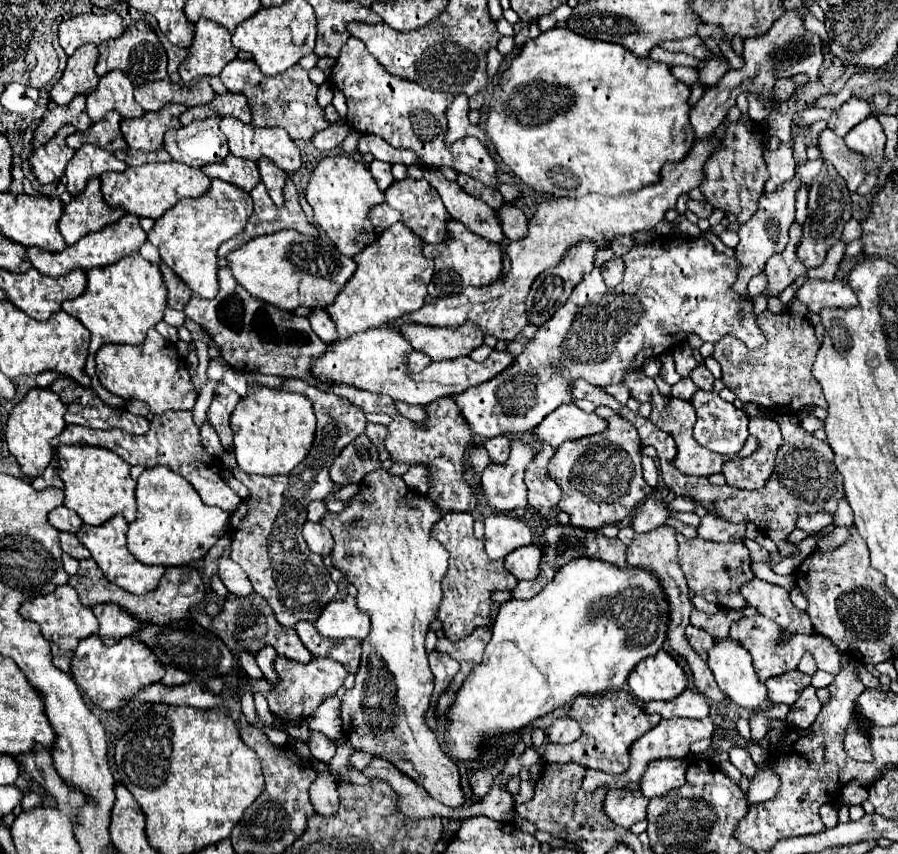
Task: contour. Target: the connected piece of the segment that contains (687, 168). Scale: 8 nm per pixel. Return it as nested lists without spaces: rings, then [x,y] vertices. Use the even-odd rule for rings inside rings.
[[[709,135],[699,139],[693,149],[683,157],[683,161],[667,163],[663,169],[663,179],[657,185],[649,185],[649,189],[641,189],[637,193],[621,193],[619,197],[605,195],[585,195],[581,199],[557,197],[551,201],[543,201],[533,219],[529,221],[529,235],[521,241],[509,243],[509,259],[511,271],[505,279],[495,281],[493,285],[461,291],[459,295],[433,299],[433,303],[423,305],[420,310],[407,314],[405,319],[413,323],[433,325],[433,327],[459,327],[465,321],[475,321],[485,335],[493,335],[501,341],[513,341],[519,331],[527,325],[525,297],[533,279],[549,267],[555,267],[569,249],[577,247],[581,241],[591,239],[599,243],[599,249],[607,249],[605,245],[619,235],[633,235],[637,231],[649,231],[659,221],[663,221],[665,213],[675,207],[681,193],[689,193],[699,187],[705,173],[703,165],[723,145],[723,139]],[[421,317],[421,321],[419,321]]]

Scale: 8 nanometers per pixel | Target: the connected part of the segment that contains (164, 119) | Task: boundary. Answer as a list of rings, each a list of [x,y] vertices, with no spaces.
[[[165,105],[165,109],[159,109],[157,113],[145,113],[139,119],[123,119],[121,133],[129,149],[159,151],[163,147],[165,131],[181,127],[179,115],[185,109],[185,105]]]

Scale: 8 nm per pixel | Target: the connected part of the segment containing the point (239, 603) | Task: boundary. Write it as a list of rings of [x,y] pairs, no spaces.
[[[255,591],[245,597],[227,593],[227,597],[223,601],[223,611],[217,617],[211,617],[211,631],[217,633],[217,637],[221,637],[225,641],[225,645],[233,651],[235,657],[239,657],[241,649],[249,651],[251,655],[257,655],[259,649],[263,649],[265,645],[271,645],[271,647],[275,647],[279,657],[287,657],[287,659],[293,659],[299,663],[311,661],[311,653],[305,649],[305,645],[297,637],[297,631],[283,627],[275,619],[275,613],[269,607],[269,603]]]

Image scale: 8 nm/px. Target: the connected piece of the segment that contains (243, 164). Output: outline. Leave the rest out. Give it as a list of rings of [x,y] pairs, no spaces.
[[[229,153],[229,157],[225,157],[225,161],[217,163],[217,165],[205,165],[203,173],[209,179],[221,179],[227,181],[231,185],[237,185],[243,191],[251,191],[259,181],[259,169],[257,163],[249,161],[249,159],[241,159]]]

